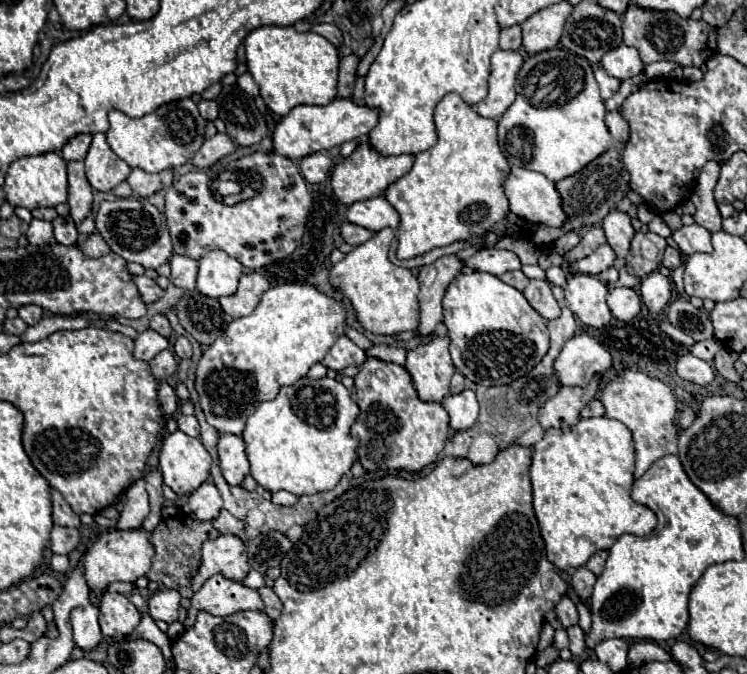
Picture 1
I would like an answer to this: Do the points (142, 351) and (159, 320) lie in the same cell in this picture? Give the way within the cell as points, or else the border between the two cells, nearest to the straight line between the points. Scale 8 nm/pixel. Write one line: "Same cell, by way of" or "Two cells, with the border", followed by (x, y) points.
Two cells, with the border (150, 328), (155, 329), (158, 333), (160, 333), (160, 335), (163, 335), (164, 337), (172, 338)

